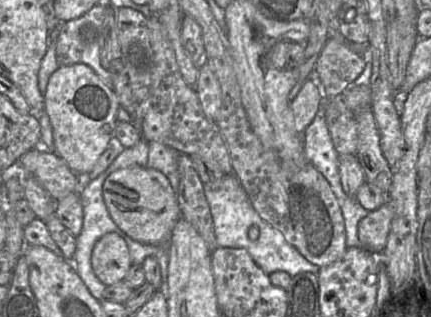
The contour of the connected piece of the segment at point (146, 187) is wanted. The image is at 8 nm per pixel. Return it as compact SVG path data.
M138 165L122 168L105 179L102 192L110 217L130 238L144 244L168 245L182 212L177 194L163 173Z

